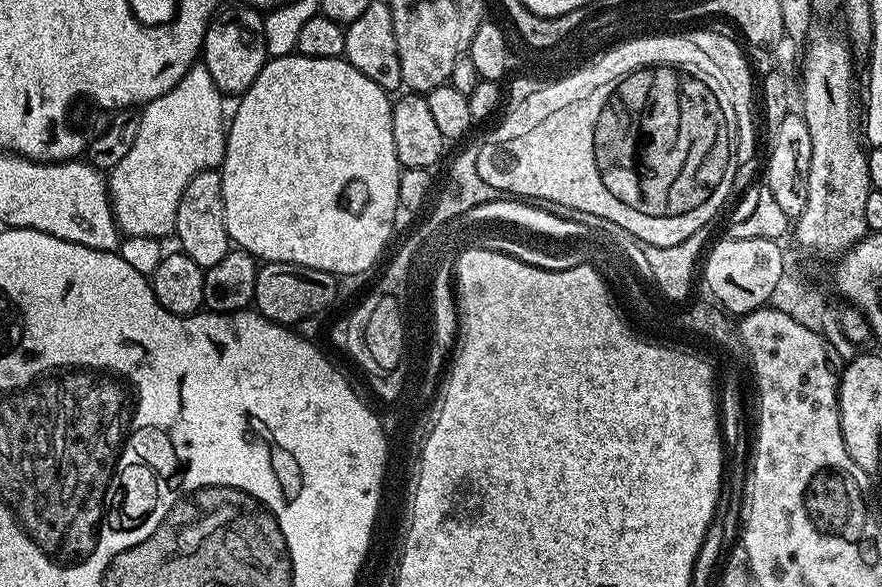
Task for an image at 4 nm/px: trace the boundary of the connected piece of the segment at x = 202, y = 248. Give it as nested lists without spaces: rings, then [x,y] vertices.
[[[209,170],[199,172],[194,179],[186,186],[186,190],[180,199],[178,214],[176,215],[175,239],[180,239],[179,247],[184,255],[189,256],[197,266],[202,269],[213,268],[230,251],[230,241],[226,228],[226,218],[224,217],[224,177],[219,171]]]

